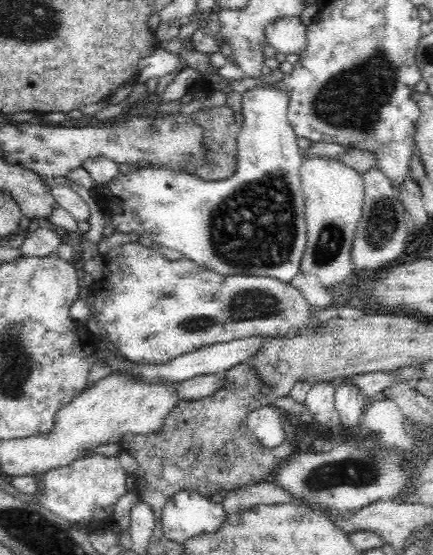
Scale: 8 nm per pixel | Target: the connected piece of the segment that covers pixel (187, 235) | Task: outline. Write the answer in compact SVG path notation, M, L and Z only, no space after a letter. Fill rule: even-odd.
M270 83L245 91L241 109L244 123L237 137L237 168L232 177L204 181L184 171L171 171L167 167L145 167L129 175L116 176L111 181L110 189L102 193L99 193L99 189L91 192L93 197L103 201L105 223L114 225L115 231L135 233L143 246L160 243L168 249L179 251L182 258L224 276L244 274L291 282L299 274L307 233L305 197L300 175L301 148L296 143L297 135L289 123L288 107L288 94L284 90L272 88Z

